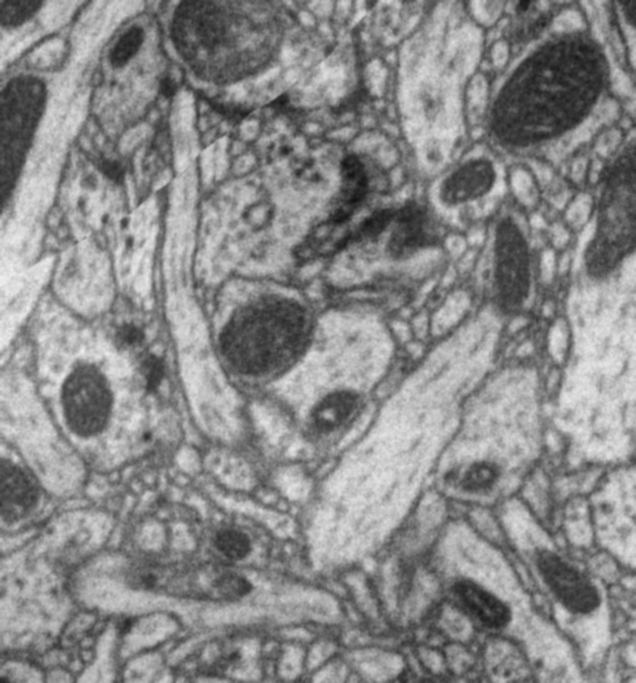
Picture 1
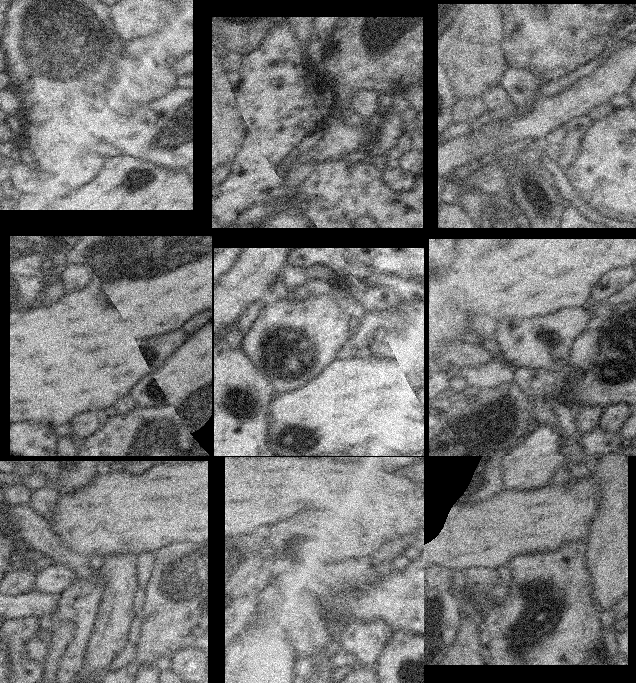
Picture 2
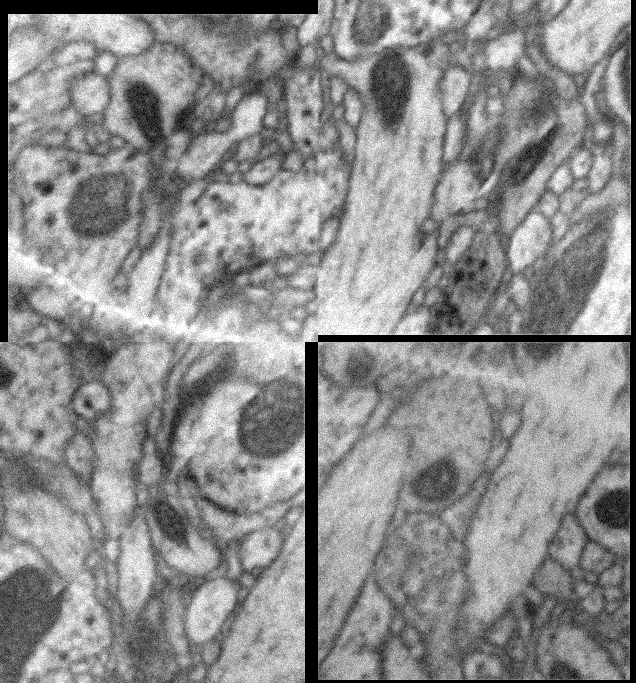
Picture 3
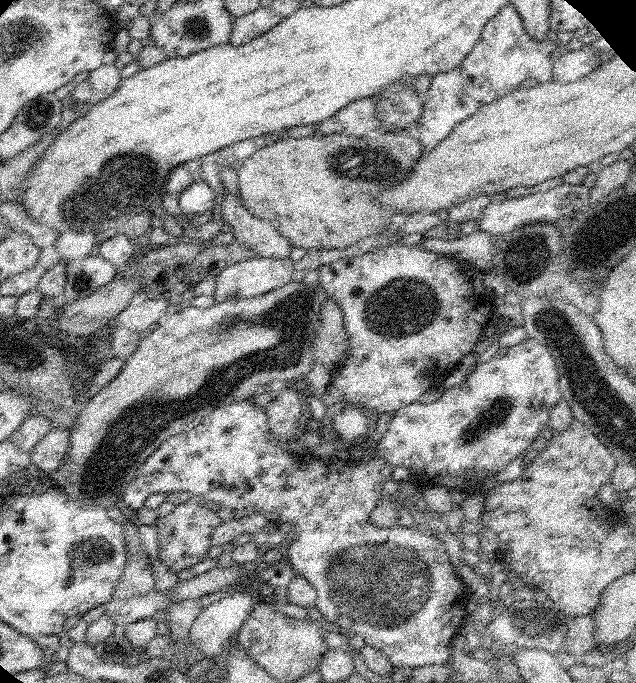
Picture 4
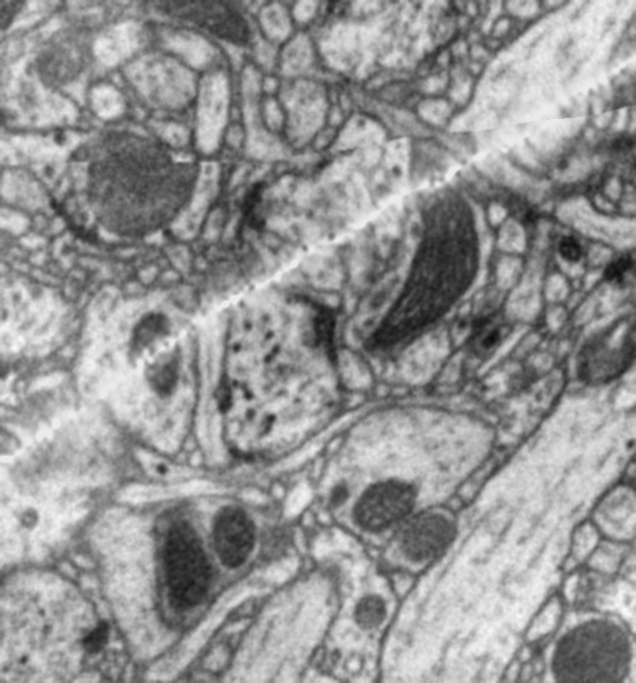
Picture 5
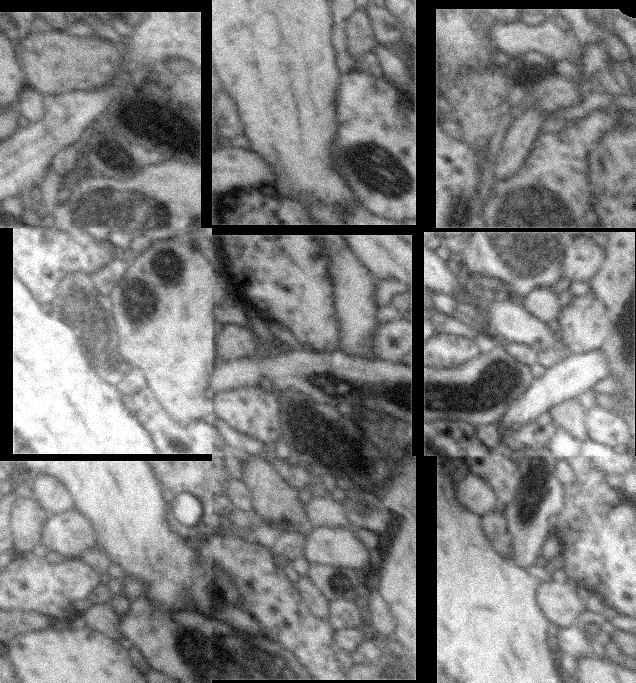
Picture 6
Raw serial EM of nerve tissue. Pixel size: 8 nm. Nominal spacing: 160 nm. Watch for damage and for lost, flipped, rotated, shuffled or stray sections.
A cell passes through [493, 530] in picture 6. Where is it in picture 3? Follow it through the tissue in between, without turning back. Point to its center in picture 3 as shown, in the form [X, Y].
[457, 81]

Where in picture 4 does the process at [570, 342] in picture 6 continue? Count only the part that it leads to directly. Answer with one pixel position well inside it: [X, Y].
[286, 647]

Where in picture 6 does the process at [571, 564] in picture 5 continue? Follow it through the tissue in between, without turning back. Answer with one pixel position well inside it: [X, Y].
[47, 493]

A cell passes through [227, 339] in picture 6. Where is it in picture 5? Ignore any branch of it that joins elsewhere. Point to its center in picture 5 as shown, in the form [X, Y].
[356, 376]

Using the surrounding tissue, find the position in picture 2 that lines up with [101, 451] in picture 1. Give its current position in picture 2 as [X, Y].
[518, 61]

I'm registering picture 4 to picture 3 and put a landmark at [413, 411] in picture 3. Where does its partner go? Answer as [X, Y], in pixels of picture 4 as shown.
[301, 221]

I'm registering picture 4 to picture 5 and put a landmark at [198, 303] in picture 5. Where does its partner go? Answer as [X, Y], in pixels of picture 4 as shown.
[398, 458]

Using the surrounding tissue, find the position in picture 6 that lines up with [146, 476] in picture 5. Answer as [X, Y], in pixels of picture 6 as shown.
[231, 94]

